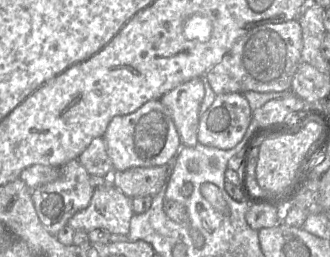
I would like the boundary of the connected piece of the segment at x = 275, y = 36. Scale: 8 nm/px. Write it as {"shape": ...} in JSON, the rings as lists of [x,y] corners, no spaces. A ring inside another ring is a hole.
{"shape":[[[298,20],[264,24],[240,37],[222,60],[205,75],[216,95],[291,90],[297,68],[302,61],[302,29]]]}

